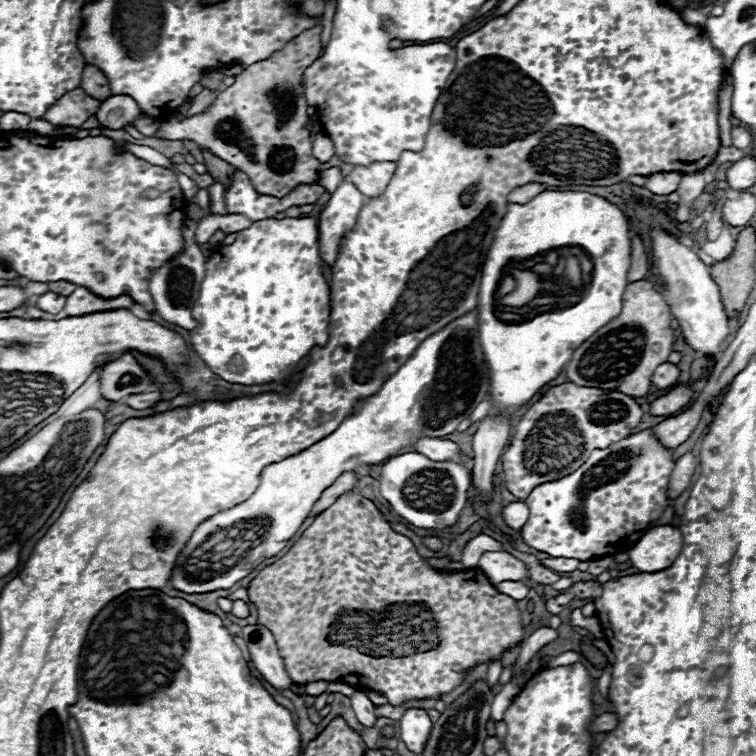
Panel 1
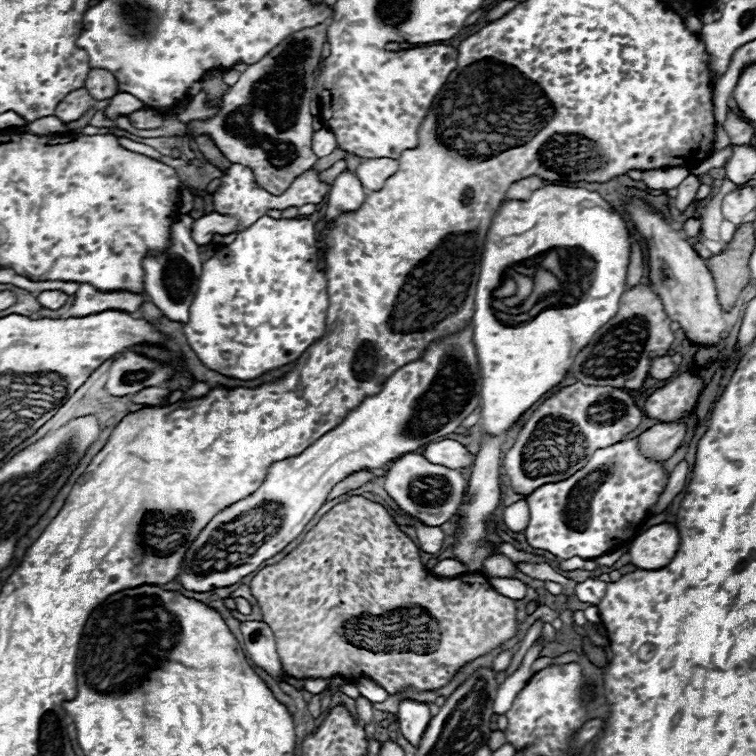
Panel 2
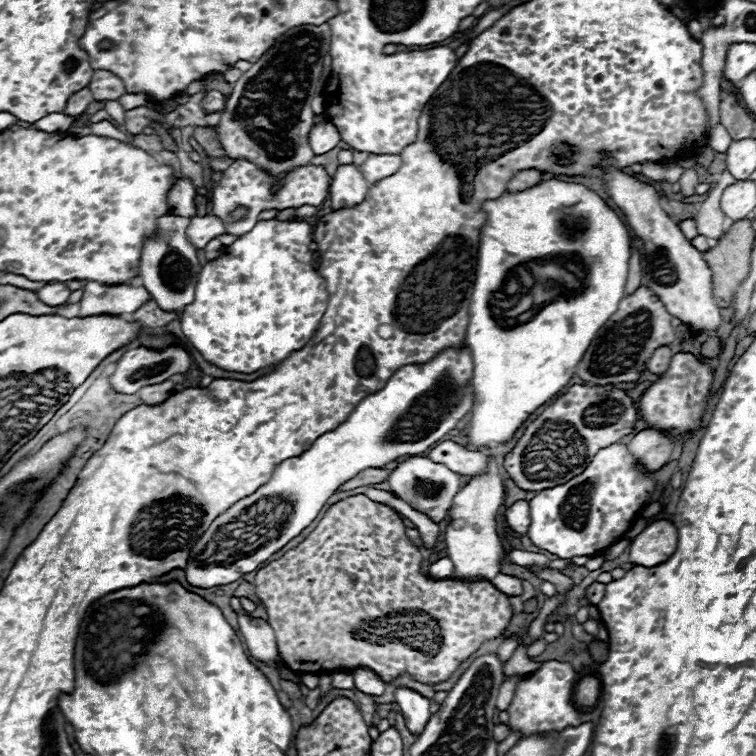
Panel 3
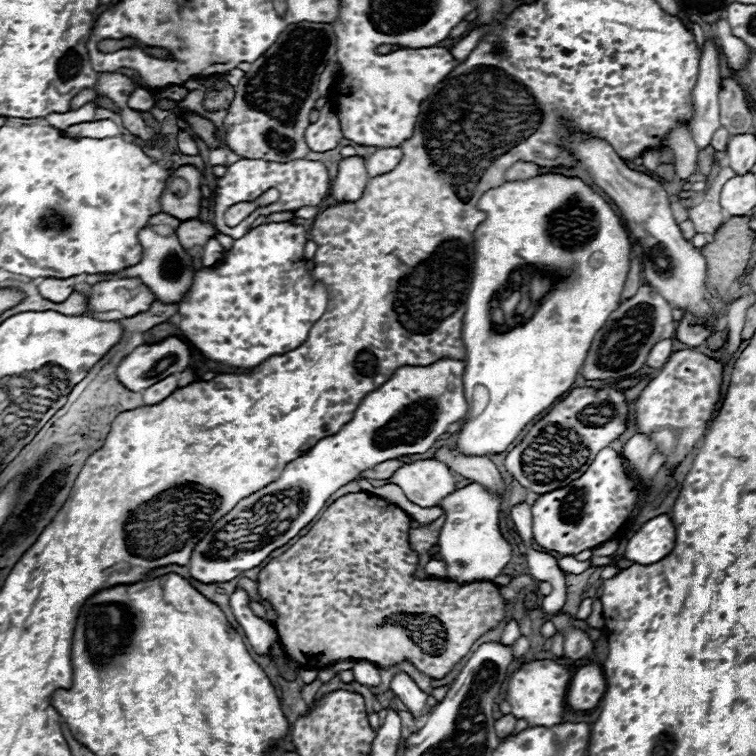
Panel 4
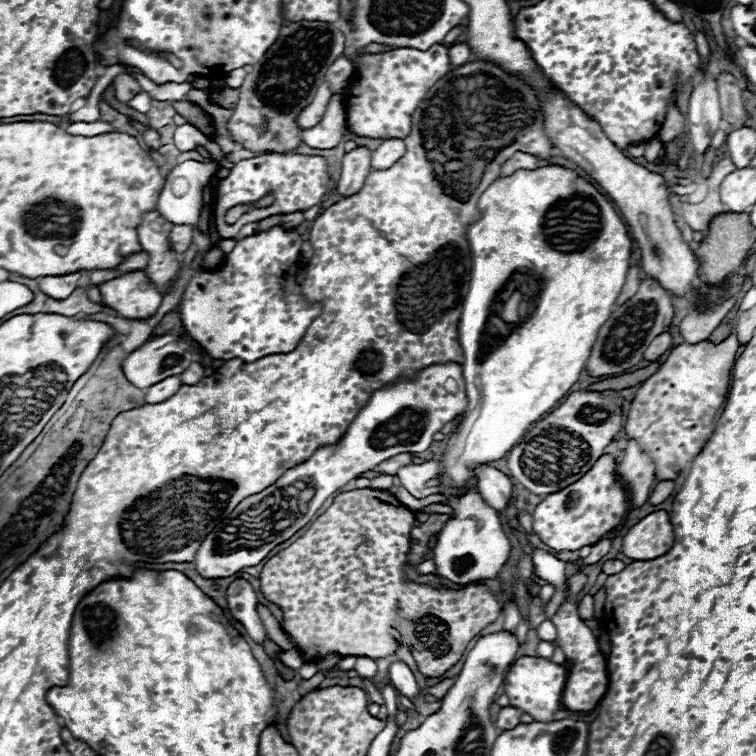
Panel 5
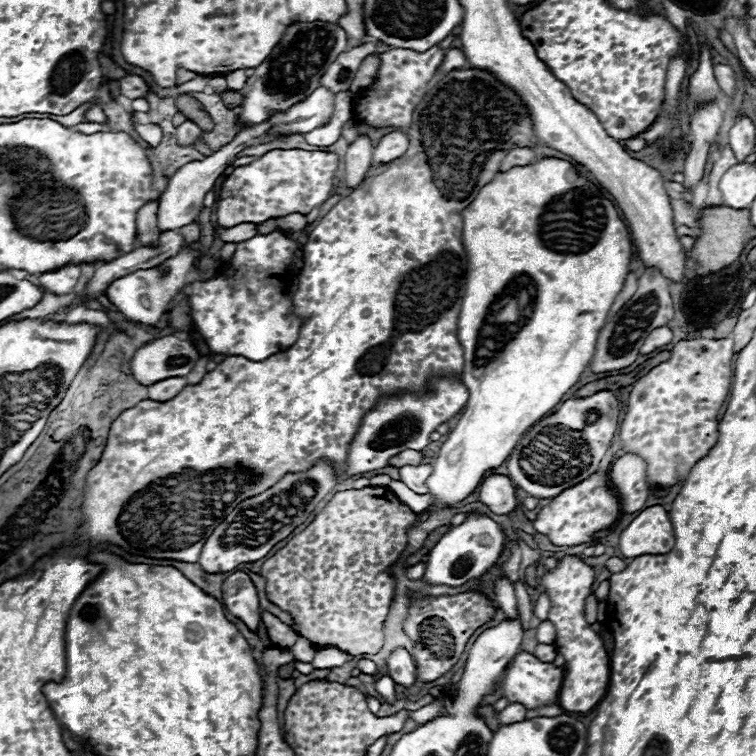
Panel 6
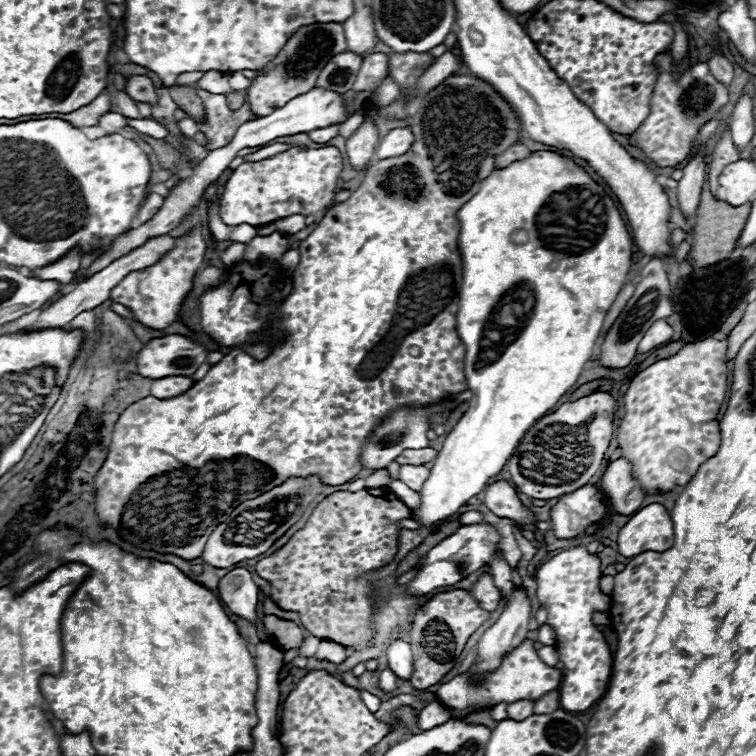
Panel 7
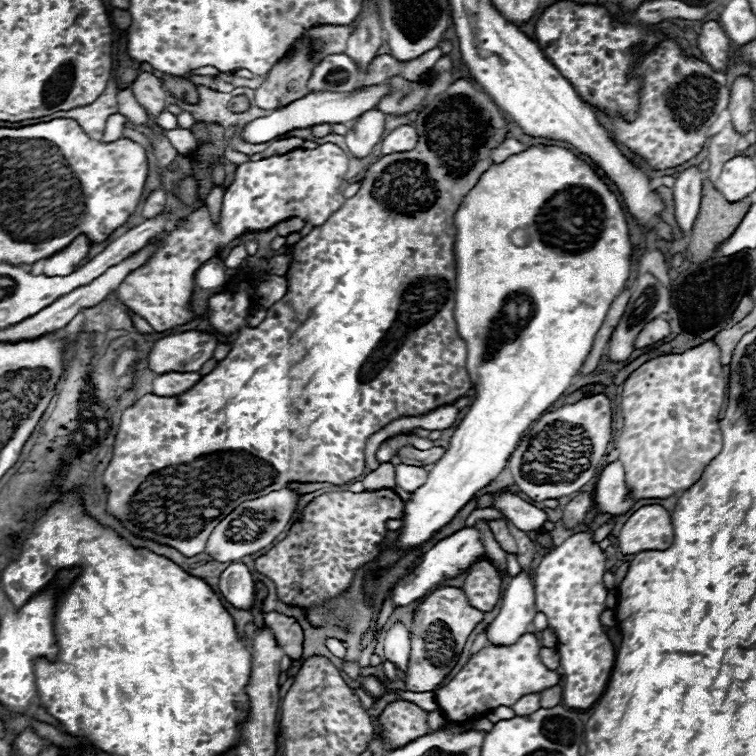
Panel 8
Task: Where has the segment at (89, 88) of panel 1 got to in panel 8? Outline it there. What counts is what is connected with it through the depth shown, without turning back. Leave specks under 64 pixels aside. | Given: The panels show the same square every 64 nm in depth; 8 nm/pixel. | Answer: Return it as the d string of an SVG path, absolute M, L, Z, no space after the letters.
M142 72L132 84L132 92L136 100L146 108L148 114L160 116L164 108L158 108L158 106L164 106L168 90L152 72Z

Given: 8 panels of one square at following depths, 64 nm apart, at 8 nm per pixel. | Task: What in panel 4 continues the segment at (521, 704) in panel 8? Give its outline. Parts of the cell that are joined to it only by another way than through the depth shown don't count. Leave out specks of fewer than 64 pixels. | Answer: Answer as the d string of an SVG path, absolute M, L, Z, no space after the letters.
M504 714L502 718L498 718L496 720L496 734L498 734L498 738L502 738L502 736L508 736L512 730L514 730L514 726L516 726L516 718L514 718L514 714Z

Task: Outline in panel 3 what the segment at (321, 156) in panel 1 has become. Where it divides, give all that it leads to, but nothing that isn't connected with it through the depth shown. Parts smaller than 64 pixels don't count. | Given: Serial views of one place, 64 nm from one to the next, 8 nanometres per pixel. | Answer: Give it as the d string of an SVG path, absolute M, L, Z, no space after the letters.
M322 114L322 120L312 126L308 140L314 154L324 154L338 146L340 134L338 134L338 128L332 124L332 120L326 118L326 114Z

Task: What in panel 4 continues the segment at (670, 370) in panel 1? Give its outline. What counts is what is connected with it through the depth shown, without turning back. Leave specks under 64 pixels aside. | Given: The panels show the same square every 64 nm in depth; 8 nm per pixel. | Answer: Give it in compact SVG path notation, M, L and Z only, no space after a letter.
M660 340L652 346L648 358L646 358L646 364L650 368L662 368L666 364L666 360L670 358L672 354L672 340Z

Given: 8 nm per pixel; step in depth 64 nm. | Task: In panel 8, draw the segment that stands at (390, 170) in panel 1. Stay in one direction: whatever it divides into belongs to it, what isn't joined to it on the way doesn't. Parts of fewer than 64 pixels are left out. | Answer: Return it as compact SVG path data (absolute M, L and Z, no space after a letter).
M404 124L404 126L392 130L390 134L384 136L382 154L412 150L416 144L418 144L418 130L414 126L410 126L410 124Z

